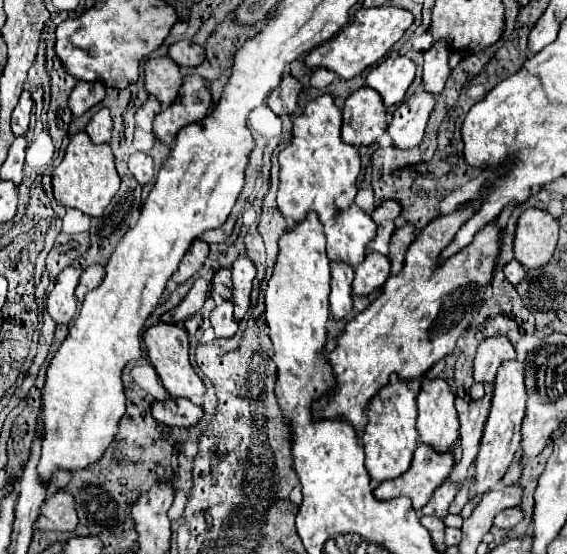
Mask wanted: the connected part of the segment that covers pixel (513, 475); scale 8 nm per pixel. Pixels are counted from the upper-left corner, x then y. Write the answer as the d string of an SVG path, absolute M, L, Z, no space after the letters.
M515 456L515 458L513 458L513 466L509 466L509 470L507 470L505 478L501 480L501 484L503 484L503 486L513 486L513 484L517 484L517 480L519 480L519 476L521 476L521 470L523 470L523 464L519 462L519 456Z

